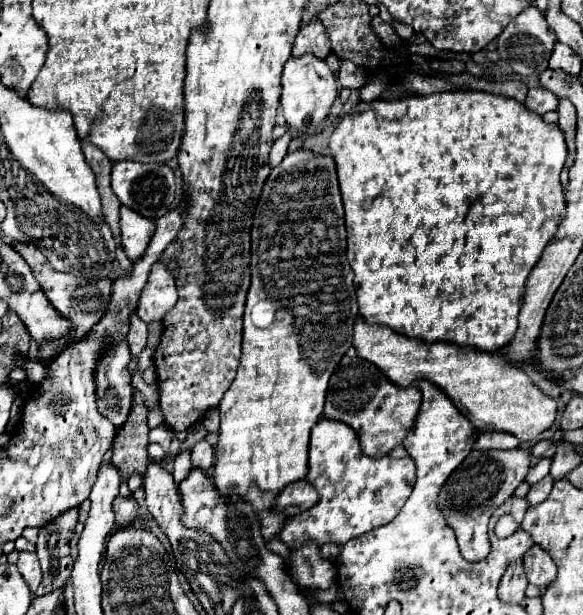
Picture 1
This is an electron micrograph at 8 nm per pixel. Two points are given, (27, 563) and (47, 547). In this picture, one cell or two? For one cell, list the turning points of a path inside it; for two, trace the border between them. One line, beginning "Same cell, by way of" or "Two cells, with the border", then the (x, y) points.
Two cells, with the border (32, 594), (35, 593), (35, 591), (37, 591), (42, 581), (42, 569), (40, 566), (40, 562), (38, 562), (36, 552)

